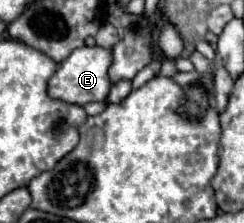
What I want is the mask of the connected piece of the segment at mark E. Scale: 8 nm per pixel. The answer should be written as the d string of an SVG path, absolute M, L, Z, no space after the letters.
M80 47L76 49L64 63L60 63L58 71L48 83L48 93L52 99L60 99L66 103L86 105L92 101L104 101L112 83L108 77L108 69L112 65L112 49L106 47Z

